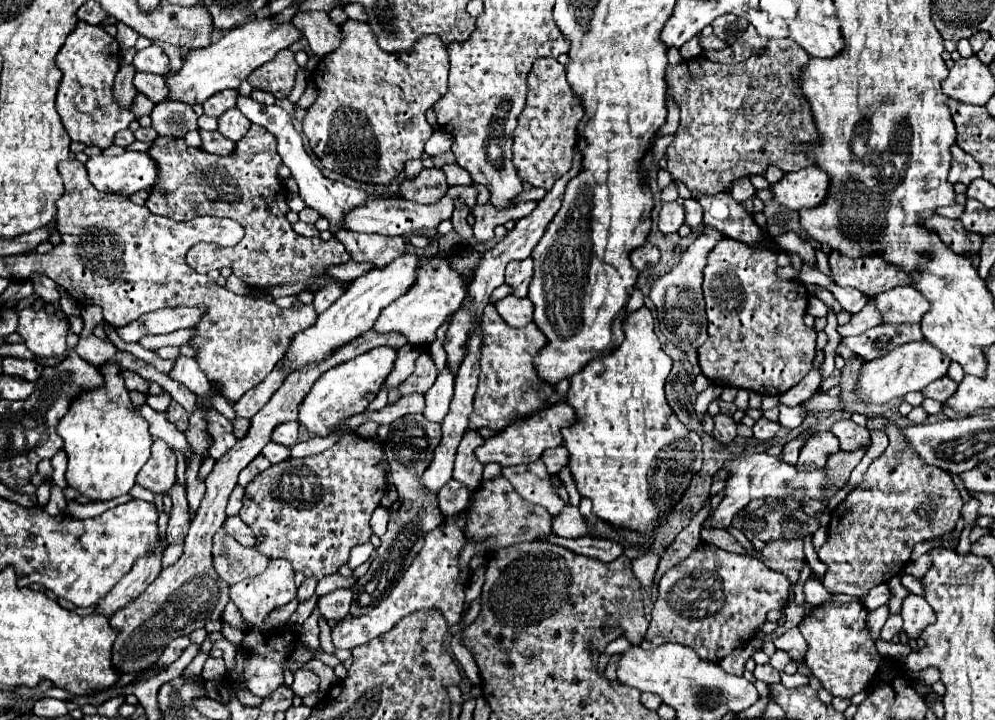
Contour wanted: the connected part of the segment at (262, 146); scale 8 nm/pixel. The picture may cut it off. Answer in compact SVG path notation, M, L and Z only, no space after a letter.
M251 125L247 135L235 143L235 151L229 157L219 157L211 155L203 149L189 147L185 139L175 139L175 137L157 137L149 149L151 155L155 155L155 161L159 163L159 179L155 181L155 187L151 189L151 195L147 199L147 207L155 215L163 215L175 221L187 221L197 215L215 215L215 217L231 217L239 221L245 229L245 237L241 239L239 245L235 247L219 247L219 245L195 245L187 253L187 263L197 271L197 273L209 273L211 269L223 269L231 267L233 275L237 275L241 281L245 281L249 287L271 287L279 283L309 283L307 291L315 293L331 283L341 285L347 289L353 281L339 281L327 271L331 267L337 267L341 263L351 261L351 255L345 251L343 243L337 237L331 239L321 239L321 237L301 237L293 231L291 223L287 221L287 191L283 181L277 175L277 169L283 165L279 153L277 153L277 143L275 137L263 129L261 125Z

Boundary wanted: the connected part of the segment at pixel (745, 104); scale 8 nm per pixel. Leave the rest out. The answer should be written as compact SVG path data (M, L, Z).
M771 39L761 53L751 55L747 61L737 65L725 65L709 61L699 55L695 59L681 59L677 65L667 65L667 101L675 101L681 119L675 131L673 143L667 147L667 171L673 179L687 185L695 199L703 195L715 195L739 177L749 177L753 173L763 175L769 165L777 165L783 171L799 171L811 165L811 159L801 151L795 151L791 143L815 141L815 125L811 125L811 109L797 87L797 69L807 65L809 55L793 39Z

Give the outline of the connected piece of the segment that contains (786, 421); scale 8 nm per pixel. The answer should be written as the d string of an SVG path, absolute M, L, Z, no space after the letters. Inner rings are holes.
M779 403L777 409L779 409L779 423L783 427L797 427L803 423L803 419L807 415L807 411L803 411L803 407L787 407L787 405Z

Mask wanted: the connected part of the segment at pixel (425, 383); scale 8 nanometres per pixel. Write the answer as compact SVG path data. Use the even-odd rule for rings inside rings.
M421 351L421 355L415 361L415 371L399 385L399 393L425 393L435 383L437 367L433 361L433 355L429 351Z

